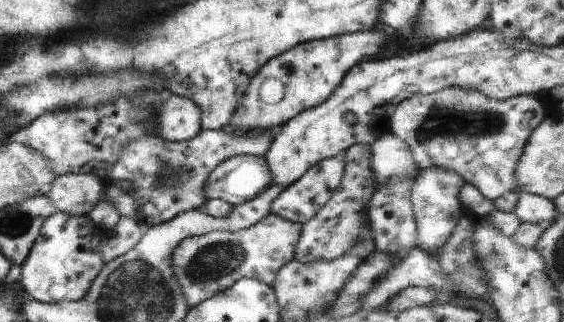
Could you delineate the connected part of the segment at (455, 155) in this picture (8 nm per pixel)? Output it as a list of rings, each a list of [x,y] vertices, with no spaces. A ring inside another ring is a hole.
[[[458,86],[444,88],[434,94],[416,94],[400,102],[392,114],[390,125],[391,133],[404,140],[408,149],[412,152],[412,157],[417,163],[419,171],[442,168],[456,172],[465,183],[474,185],[486,199],[491,202],[509,194],[516,192],[515,167],[518,158],[526,147],[530,134],[540,125],[546,117],[543,103],[544,96],[514,96],[507,100],[497,100],[476,90],[467,90]],[[500,135],[514,135],[518,141],[514,143],[512,149],[498,151],[496,139]]]

